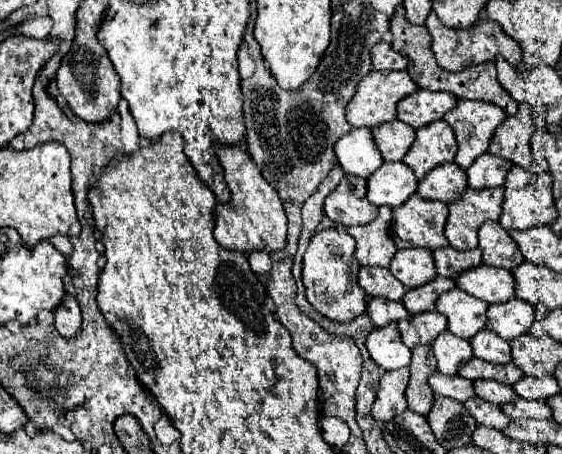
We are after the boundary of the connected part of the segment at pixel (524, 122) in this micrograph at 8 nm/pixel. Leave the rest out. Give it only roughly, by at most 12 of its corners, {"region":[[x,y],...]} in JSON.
{"region":[[532,107],[496,127],[488,153],[540,173],[530,151]]}

